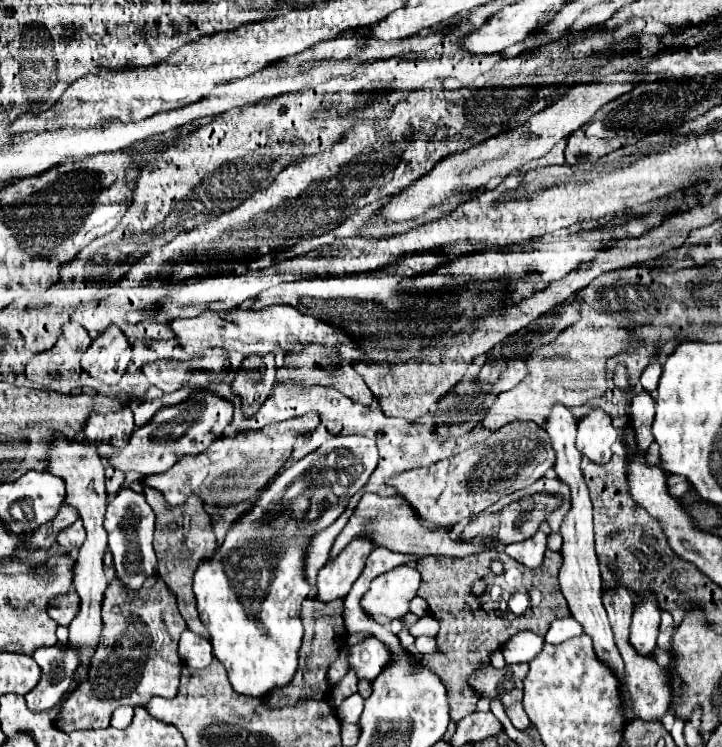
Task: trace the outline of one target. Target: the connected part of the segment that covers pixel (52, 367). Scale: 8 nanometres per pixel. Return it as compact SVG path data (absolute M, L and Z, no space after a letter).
M66 323L64 333L58 339L56 347L50 351L38 353L32 357L32 361L26 367L26 377L30 381L40 381L50 377L50 379L76 379L82 369L80 369L80 353L88 349L92 343L88 331L78 325L78 323Z

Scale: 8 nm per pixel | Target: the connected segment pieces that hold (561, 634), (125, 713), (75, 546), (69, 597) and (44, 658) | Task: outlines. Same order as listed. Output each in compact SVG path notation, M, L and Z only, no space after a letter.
M564 617L564 619L556 619L550 627L550 631L544 637L544 643L556 645L560 641L566 641L570 637L578 637L582 633L580 623L576 623L572 617Z
M118 707L112 715L112 727L116 729L124 729L130 725L132 721L132 713L134 713L134 707Z
M78 519L74 525L70 525L68 529L64 529L64 531L58 535L58 545L60 545L66 553L72 553L72 555L74 555L74 553L82 547L84 537L86 537L86 531L84 531L80 519Z
M68 591L68 593L56 595L48 603L48 615L58 625L64 625L64 627L70 625L70 621L76 617L78 609L80 609L80 603L78 603L78 593L76 591Z
M58 641L52 647L38 647L32 657L38 663L42 675L38 685L24 699L30 711L50 711L70 689L72 677L80 665L78 647L70 641Z

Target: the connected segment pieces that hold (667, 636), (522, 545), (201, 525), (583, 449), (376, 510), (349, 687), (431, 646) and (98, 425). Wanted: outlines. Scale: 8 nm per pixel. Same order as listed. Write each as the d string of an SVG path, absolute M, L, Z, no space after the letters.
M662 611L662 619L660 619L660 633L658 633L658 647L662 651L668 651L668 643L672 643L672 635L674 635L674 623L672 623L672 615L668 611Z
M536 531L536 535L532 535L530 539L512 543L506 547L506 553L510 557L514 557L518 563L526 565L528 569L536 569L542 565L544 551L546 551L546 533L544 531Z
M144 491L146 503L152 507L156 515L156 533L154 533L154 551L158 557L158 575L164 579L164 583L170 587L170 591L178 597L178 607L182 617L188 623L188 629L208 635L206 627L198 619L196 599L192 593L192 577L198 569L198 565L204 559L212 559L216 553L216 537L210 525L210 515L204 511L204 505L198 499L188 499L188 503L176 507L170 505L158 491Z
M592 409L588 417L578 421L576 447L592 463L608 463L612 457L612 445L618 441L618 431L612 419L602 409Z
M376 493L362 495L352 517L348 519L348 525L334 539L332 549L330 549L330 559L338 557L346 549L346 545L356 537L366 537L376 547L386 547L394 553L412 553L416 557L426 557L426 555L466 557L466 555L474 555L478 551L484 551L484 543L472 543L472 547L468 547L468 543L460 543L458 539L452 541L448 537L448 531L424 531L424 527L420 527L420 519L416 521L412 511L408 511L408 507L404 507L404 503L396 503L396 499L380 497Z
M348 671L346 673L346 679L344 681L338 681L336 683L336 689L330 693L330 705L332 707L338 707L346 697L350 697L352 693L358 691L358 677L356 677L356 671Z
M421 636L416 638L414 644L415 655L426 655L426 653L432 653L436 651L436 639L434 637Z
M116 411L106 415L92 415L84 427L84 441L90 445L128 441L134 431L132 411Z

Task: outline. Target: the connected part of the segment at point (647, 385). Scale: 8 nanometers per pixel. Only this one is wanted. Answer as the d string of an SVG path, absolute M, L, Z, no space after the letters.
M652 357L650 365L644 369L642 377L640 377L640 385L642 389L646 389L648 393L652 393L658 385L658 379L662 375L662 367L660 367L660 357Z

